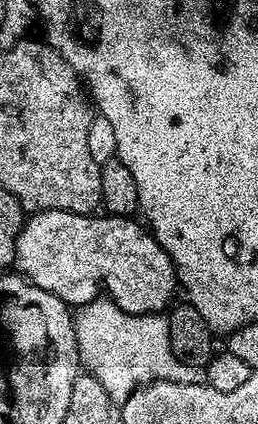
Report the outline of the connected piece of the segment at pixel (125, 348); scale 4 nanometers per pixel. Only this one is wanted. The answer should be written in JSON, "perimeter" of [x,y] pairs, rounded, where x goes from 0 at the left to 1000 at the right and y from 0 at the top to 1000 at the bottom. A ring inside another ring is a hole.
{"perimeter":[[[434,708],[391,710],[353,710],[295,733],[298,837],[341,856],[345,870],[376,873],[442,936],[469,939],[566,901],[767,899],[767,866],[674,833],[655,800],[651,748],[620,738],[496,741]]]}

